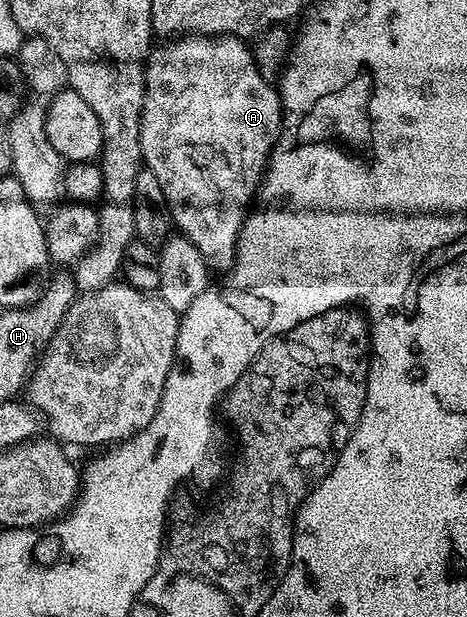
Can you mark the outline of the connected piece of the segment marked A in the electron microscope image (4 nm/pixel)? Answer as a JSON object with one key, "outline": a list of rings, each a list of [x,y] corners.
{"outline":[[[179,36],[166,44],[159,44],[147,56],[147,65],[143,71],[145,76],[145,96],[141,108],[141,124],[139,125],[139,139],[141,152],[146,167],[157,176],[161,183],[161,192],[165,192],[169,203],[169,213],[174,225],[179,226],[184,237],[201,252],[212,271],[226,272],[235,263],[235,245],[239,239],[239,230],[243,226],[249,211],[253,206],[253,199],[258,195],[263,176],[267,172],[267,162],[271,159],[271,152],[275,149],[279,133],[283,130],[283,104],[281,94],[272,83],[261,76],[252,47],[242,38],[234,36]]]}

